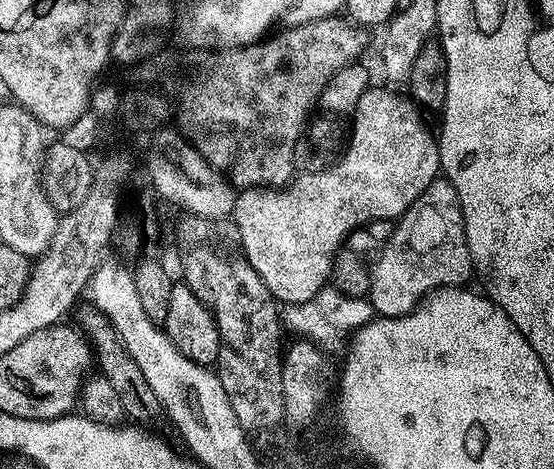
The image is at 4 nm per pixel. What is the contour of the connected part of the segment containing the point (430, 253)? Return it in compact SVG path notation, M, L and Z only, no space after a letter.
M438 177L431 185L427 185L424 193L401 214L400 219L396 220L394 227L397 228L390 233L377 263L375 259L371 267L373 276L367 298L380 318L398 319L409 315L426 295L436 291L438 287L459 287L468 284L469 278L474 278L475 272L471 253L467 249L467 233L463 225L459 197L448 179Z

